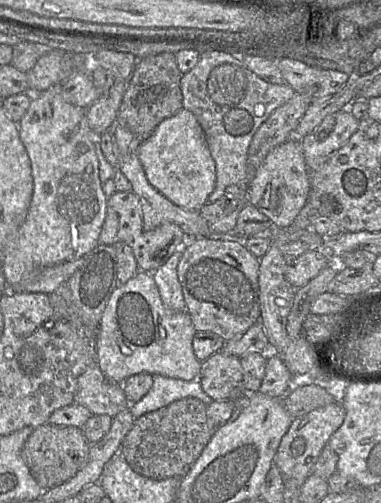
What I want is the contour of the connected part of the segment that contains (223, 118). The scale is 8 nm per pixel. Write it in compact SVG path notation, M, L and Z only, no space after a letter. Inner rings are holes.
M225 50L201 53L196 66L183 74L180 87L183 108L195 115L215 163L216 182L207 202L214 203L225 194L226 187L246 181L248 148L259 127L278 107L287 103L295 91L287 83L271 84L252 71L242 60Z

